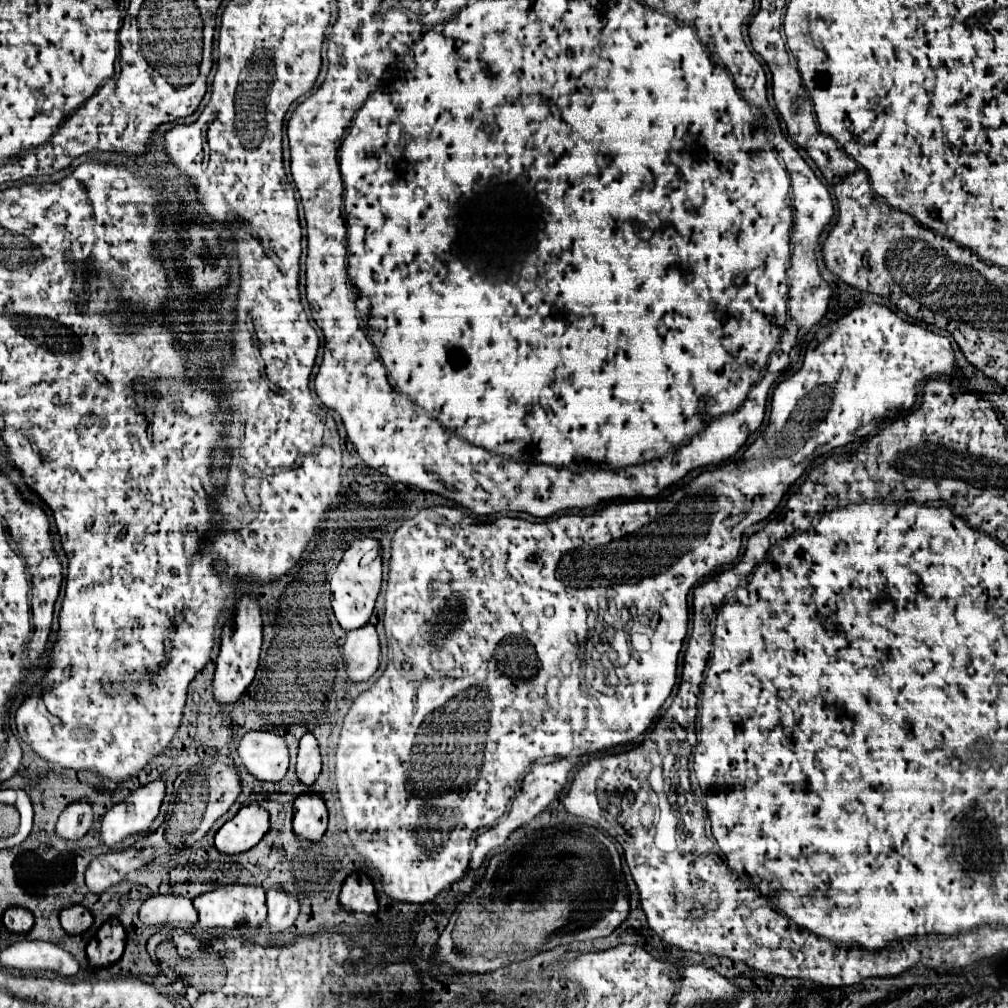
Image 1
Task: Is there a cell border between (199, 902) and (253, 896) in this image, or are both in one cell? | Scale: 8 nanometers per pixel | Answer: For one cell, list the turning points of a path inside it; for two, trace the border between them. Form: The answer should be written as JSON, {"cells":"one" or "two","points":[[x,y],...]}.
{"cells":"one","points":[[206,905],[228,897]]}

